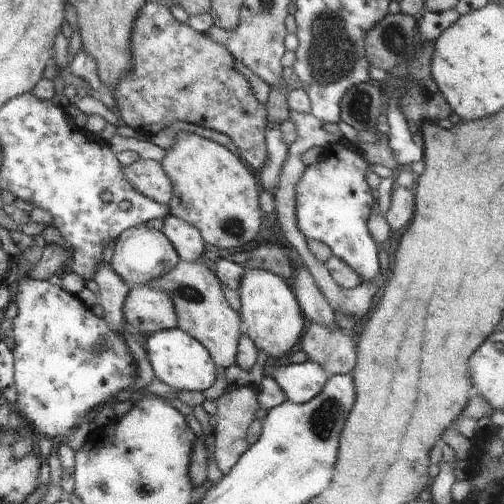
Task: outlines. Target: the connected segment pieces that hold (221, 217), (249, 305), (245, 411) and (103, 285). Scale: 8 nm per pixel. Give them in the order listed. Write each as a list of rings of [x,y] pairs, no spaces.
[[[179,129],[173,144],[166,149],[166,154],[159,163],[164,174],[169,176],[172,187],[172,198],[168,204],[169,214],[195,226],[206,243],[221,249],[240,248],[257,238],[264,215],[258,202],[258,178],[248,170],[246,163],[238,154],[232,153],[216,141]]]
[[[246,267],[237,291],[241,302],[240,316],[241,322],[244,323],[243,330],[259,350],[267,352],[268,360],[285,361],[284,352],[298,342],[307,323],[290,283],[273,272]]]
[[[246,388],[238,390],[242,390],[238,392],[238,396],[228,396],[225,392],[215,400],[217,424],[212,432],[215,438],[214,458],[223,476],[230,472],[242,454],[249,449],[247,430],[260,408],[256,404],[256,392],[254,396],[248,396],[252,392],[248,392]]]
[[[100,262],[94,280],[99,286],[100,300],[98,309],[102,318],[119,334],[123,336],[126,327],[124,322],[123,304],[131,284],[127,283],[110,263]]]

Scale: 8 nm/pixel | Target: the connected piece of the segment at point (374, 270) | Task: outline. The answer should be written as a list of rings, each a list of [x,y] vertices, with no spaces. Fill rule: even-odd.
[[[342,138],[337,143],[328,145],[328,152],[324,160],[307,166],[300,182],[296,185],[295,213],[299,231],[308,239],[326,243],[334,256],[349,264],[361,276],[361,283],[374,281],[381,272],[378,262],[380,247],[370,234],[367,219],[375,211],[375,199],[372,197],[371,188],[366,183],[366,172],[370,164],[358,152],[357,143],[351,143]]]

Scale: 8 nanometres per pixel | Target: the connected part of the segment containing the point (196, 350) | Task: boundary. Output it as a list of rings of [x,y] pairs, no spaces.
[[[176,328],[152,333],[146,337],[143,346],[154,369],[156,379],[164,384],[177,390],[190,390],[190,392],[204,392],[214,384],[218,367],[210,353],[200,342],[183,330]]]

